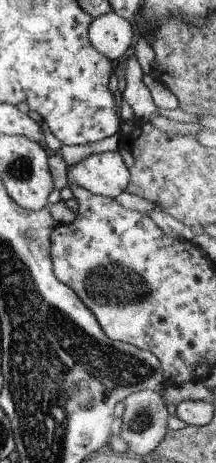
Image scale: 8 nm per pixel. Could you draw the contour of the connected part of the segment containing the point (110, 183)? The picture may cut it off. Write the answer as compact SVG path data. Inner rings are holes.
M115 151L94 152L74 166L66 166L66 182L80 186L92 195L114 199L125 191L129 173Z

